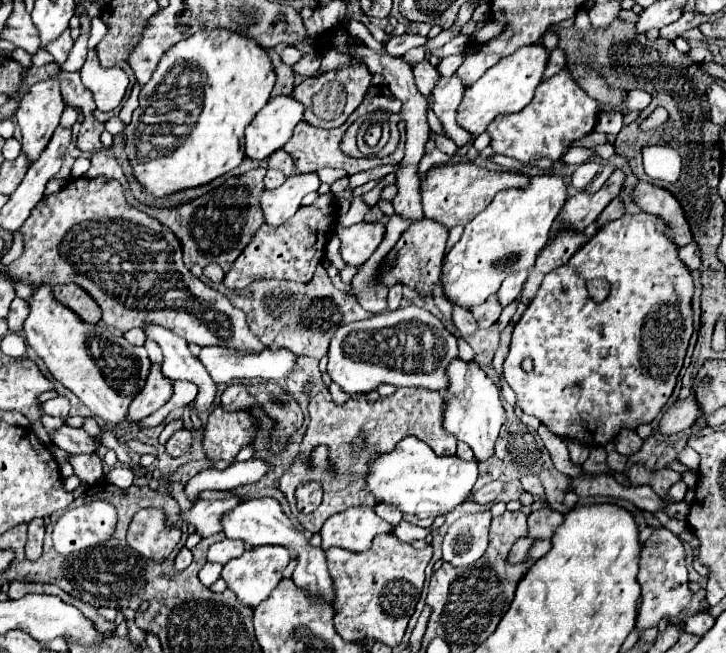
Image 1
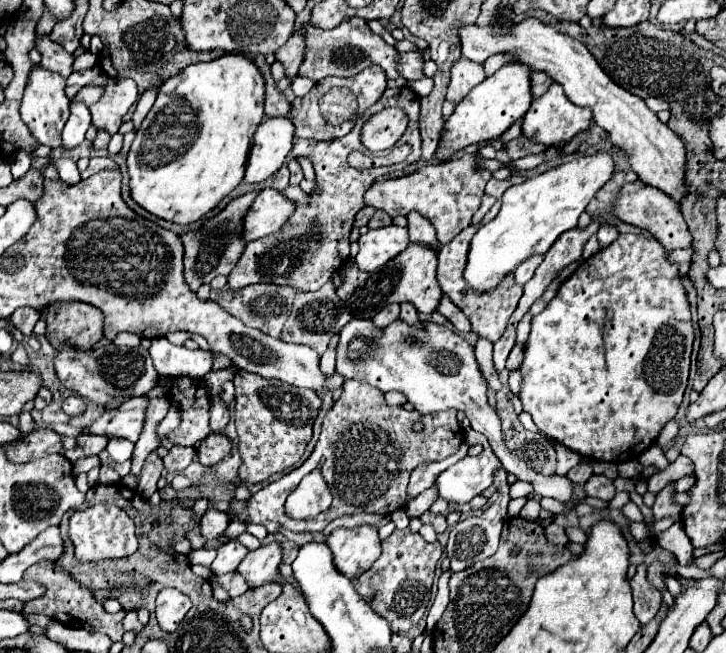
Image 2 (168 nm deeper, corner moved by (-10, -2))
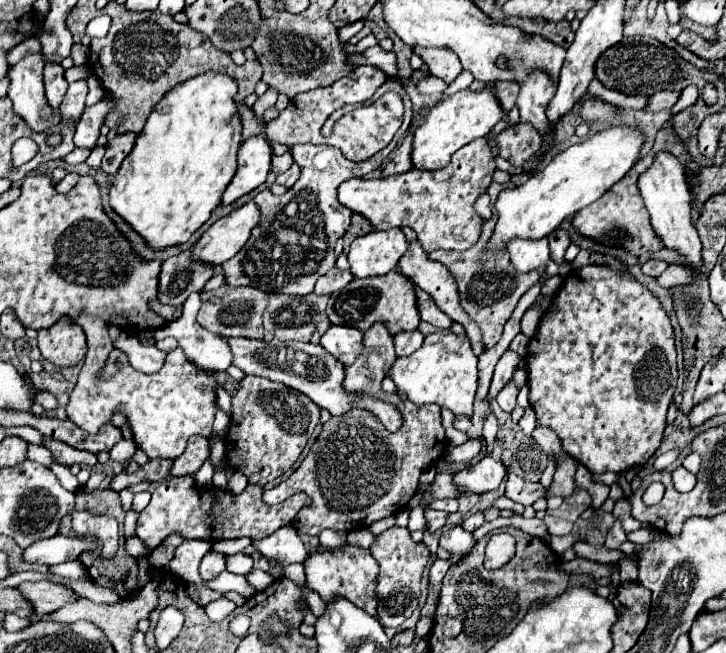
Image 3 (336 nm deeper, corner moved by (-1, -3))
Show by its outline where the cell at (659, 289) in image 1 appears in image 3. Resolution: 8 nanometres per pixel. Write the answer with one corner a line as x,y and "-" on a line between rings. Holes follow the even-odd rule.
590,264
580,270
568,272
560,290
556,292
552,308
542,318
534,336
536,338
532,338
530,350
526,354
526,370
528,370
528,386
530,386
528,402
530,402
530,408
536,412
536,426
546,426
546,428
554,430
562,442
562,450
566,454
570,454
574,460
578,460
580,464
584,464
586,468
590,468
590,472
594,472
594,474
624,472
636,464
646,464
648,458
658,450
658,446
662,442
662,432
666,428
666,412
672,402
672,396
676,390
676,378
678,378
674,328
672,328
668,312
662,308
660,300
626,270
620,272
610,266

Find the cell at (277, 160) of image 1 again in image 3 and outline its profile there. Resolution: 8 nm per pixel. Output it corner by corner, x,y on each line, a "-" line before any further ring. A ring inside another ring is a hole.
290,166
284,174
280,174
278,178
276,178
276,184
282,184
282,186
294,186
294,182
298,180
298,176
300,176
300,168
298,166

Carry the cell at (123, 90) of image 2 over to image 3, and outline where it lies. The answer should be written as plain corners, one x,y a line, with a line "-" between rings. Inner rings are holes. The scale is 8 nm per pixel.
106,94
106,98
96,102
94,106
88,106
83,111
80,122
76,124
74,144
80,148
94,148
106,116
110,112
114,112
114,108
116,108
116,102
114,102
114,98
110,98
110,94

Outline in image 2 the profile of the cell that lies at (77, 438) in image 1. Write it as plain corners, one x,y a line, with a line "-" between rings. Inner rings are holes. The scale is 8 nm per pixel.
51,429
31,431
29,435
19,437
7,449
7,459
11,463
27,463
35,457
45,457
49,453
61,453
61,435

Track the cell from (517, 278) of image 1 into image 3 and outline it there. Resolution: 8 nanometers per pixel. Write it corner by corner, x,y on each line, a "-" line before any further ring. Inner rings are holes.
516,238
508,244
508,254
510,254
510,262
516,266
518,272
530,272
538,266
546,266
546,279
559,273
559,265
550,258
546,238
542,240

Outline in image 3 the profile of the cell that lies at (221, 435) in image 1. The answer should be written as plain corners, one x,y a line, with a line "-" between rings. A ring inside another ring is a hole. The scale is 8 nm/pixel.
194,436
194,438
190,438
186,452
174,460
170,474
172,476
194,474
200,470
200,466
204,464
206,458
208,458
208,438

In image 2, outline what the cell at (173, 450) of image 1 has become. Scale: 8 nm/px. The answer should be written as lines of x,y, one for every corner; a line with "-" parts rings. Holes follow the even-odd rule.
175,445
165,457
163,457
163,467
171,473
179,473
183,471
195,457
195,449
187,449
187,447
179,447

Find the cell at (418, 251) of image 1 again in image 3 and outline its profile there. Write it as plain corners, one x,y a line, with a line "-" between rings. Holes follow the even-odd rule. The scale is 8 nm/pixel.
390,270
390,274
384,276
370,276
360,280
354,278
348,286
330,296
326,312
332,324
352,326
358,330
366,330
378,320
382,320
388,326
390,334
398,334
402,330
416,330
420,318
414,290
414,282
402,276
400,270

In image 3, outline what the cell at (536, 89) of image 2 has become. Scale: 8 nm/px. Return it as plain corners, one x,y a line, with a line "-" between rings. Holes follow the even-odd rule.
496,82
498,90
498,100
506,112
510,112
516,104
516,98
520,94
520,84
518,82

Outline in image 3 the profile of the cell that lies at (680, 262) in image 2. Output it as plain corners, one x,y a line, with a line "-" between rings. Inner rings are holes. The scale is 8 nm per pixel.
650,258
642,264
642,272
648,274
648,276
660,276
664,270
668,268
668,262
664,260
656,260
656,258

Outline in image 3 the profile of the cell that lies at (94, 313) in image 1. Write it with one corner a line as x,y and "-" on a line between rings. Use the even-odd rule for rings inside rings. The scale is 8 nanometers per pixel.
66,316
54,326
38,332
38,348
46,360
60,368
74,366
86,356
86,334

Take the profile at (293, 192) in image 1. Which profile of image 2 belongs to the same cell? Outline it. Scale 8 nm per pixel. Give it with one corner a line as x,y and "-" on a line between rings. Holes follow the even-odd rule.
277,189
259,191
243,217
243,231
241,231
243,241
251,243
269,233
279,231
287,223
291,209
293,201
283,197

